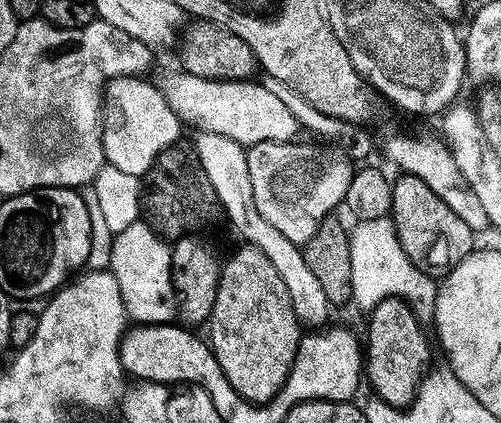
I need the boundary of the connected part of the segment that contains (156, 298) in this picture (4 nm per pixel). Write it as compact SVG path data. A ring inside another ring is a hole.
M137 221L115 232L108 267L118 281L124 310L133 324L170 323L177 318L177 296L171 281L172 248L147 222Z

